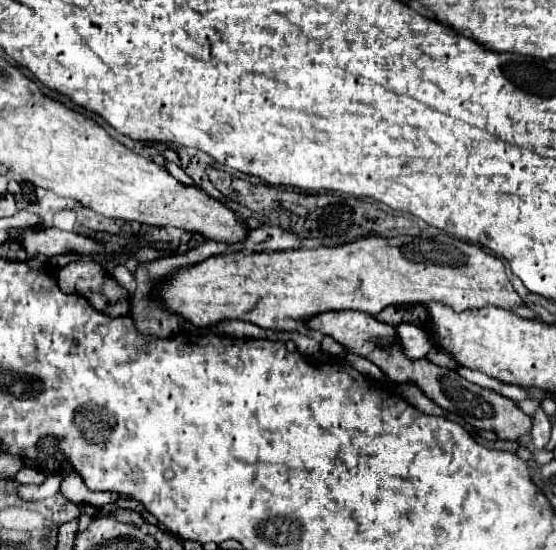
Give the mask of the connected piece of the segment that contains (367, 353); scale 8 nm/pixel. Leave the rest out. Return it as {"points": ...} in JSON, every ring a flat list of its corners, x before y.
{"points":[[363,311,319,313,319,315,311,317,311,321,307,321,305,327,309,331,319,331,321,335,333,337,347,351,373,361,391,381,395,381,399,385,403,385,403,383,417,385,431,401,435,401,445,411,459,415,465,423,473,425,475,429,495,431,499,435,499,439,509,439,509,441,515,441,523,433,531,431,531,423,533,423,531,417,525,415,511,399,499,395,493,389,485,389,475,383,469,383,457,371,433,365,427,357,409,359,399,345,399,337,397,337,395,327,377,321,369,313,363,313]]}

